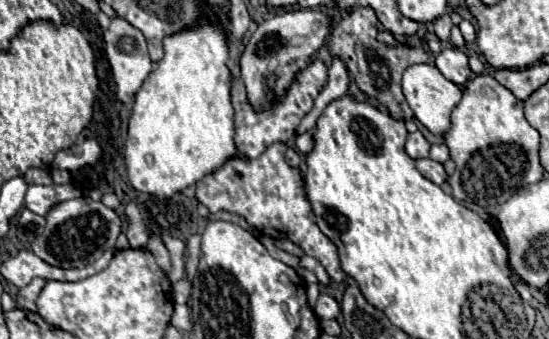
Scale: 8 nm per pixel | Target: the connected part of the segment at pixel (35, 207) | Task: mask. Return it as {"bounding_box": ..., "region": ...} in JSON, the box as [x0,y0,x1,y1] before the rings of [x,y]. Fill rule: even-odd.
{"bounding_box":[25,184,71,216],"region":[[[31,184],[25,192],[25,208],[29,208],[31,212],[39,214],[39,216],[45,216],[51,206],[55,206],[57,202],[65,200],[65,198],[71,198],[71,196],[65,196],[65,188],[69,190],[69,186],[37,186],[37,184]]]}

